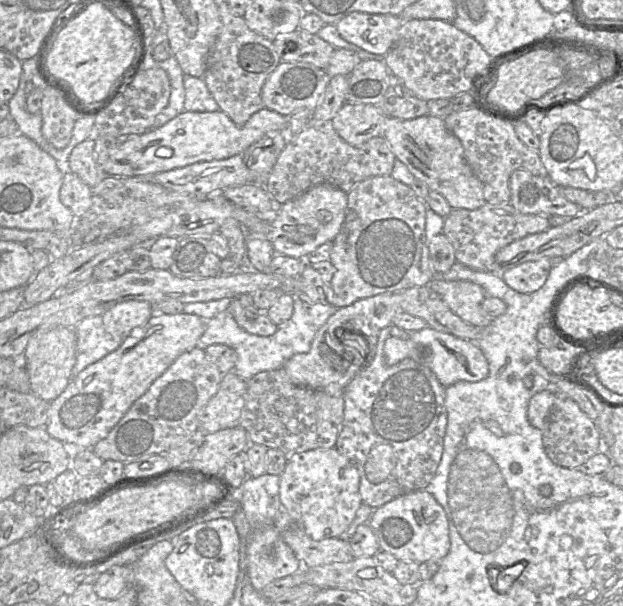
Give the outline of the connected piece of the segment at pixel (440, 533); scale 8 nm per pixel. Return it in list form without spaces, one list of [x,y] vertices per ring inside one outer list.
[[[426,490],[400,496],[385,505],[373,509],[368,523],[380,547],[399,561],[441,561],[451,547],[449,523],[446,513],[437,500]]]

